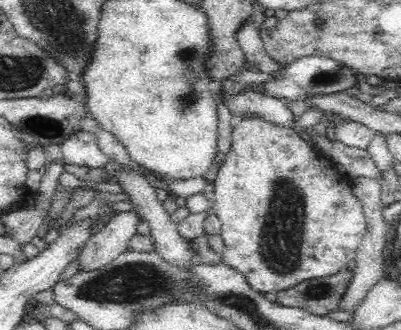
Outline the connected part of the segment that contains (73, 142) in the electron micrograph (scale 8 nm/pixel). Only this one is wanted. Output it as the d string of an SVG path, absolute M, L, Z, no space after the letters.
M85 130L76 131L71 138L66 139L61 145L63 163L89 167L91 169L101 168L110 161L110 158L99 148L92 133Z

